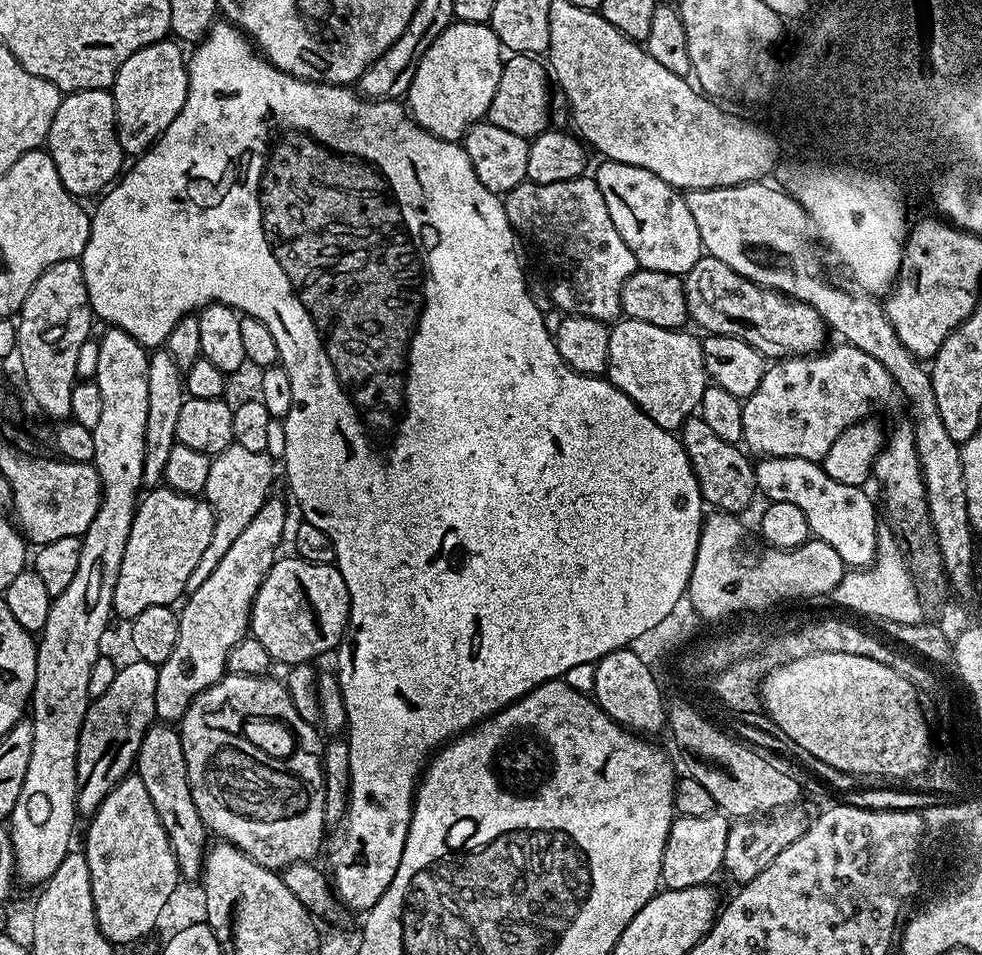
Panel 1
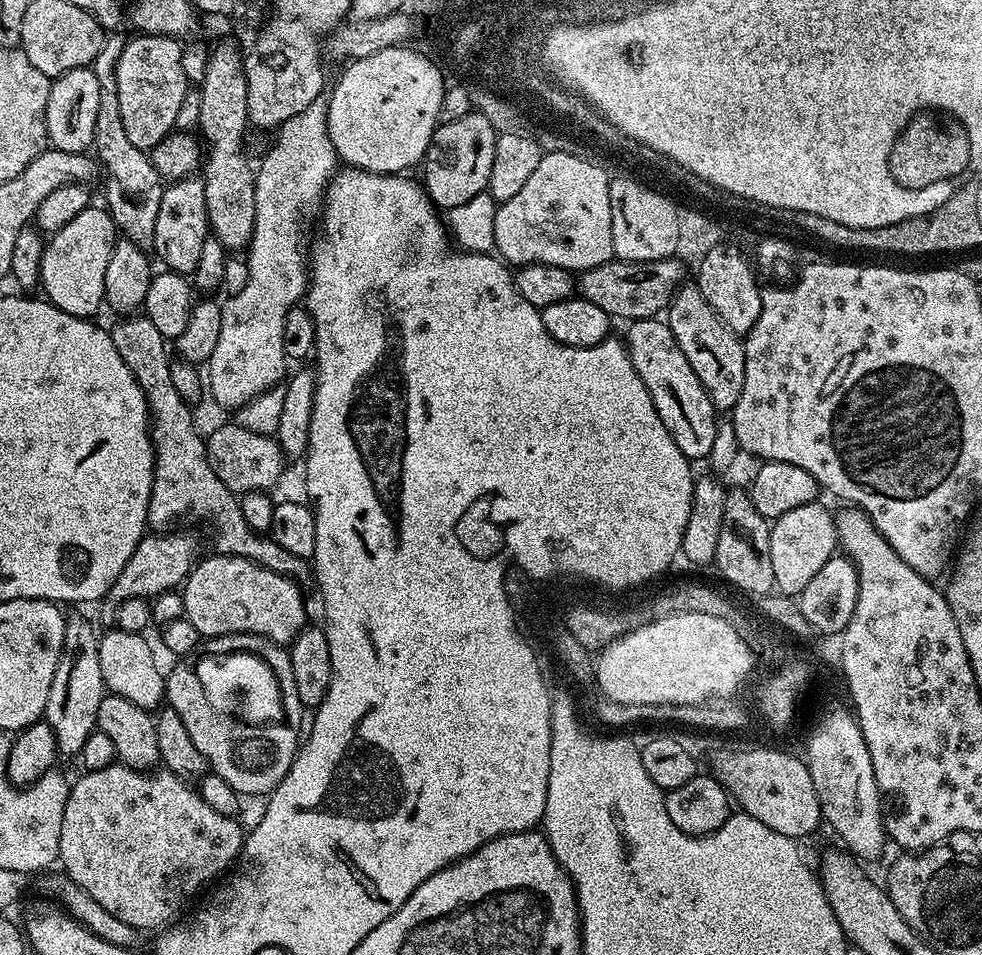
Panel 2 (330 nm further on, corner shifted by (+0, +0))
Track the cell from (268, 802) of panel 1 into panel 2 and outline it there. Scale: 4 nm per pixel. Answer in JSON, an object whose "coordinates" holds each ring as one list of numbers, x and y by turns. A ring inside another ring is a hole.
{"coordinates":[[244,632,237,636,223,637,222,644,228,650,252,652,268,664,274,678,277,679,281,690,281,702,284,704,284,715,287,722,292,723,292,728,286,724,287,722,250,724,243,721,241,726,234,726,234,722,230,722,230,726,220,726,221,713,215,712,207,704,202,685,198,682,198,674,188,662,176,662,172,669,167,669,166,704,174,709,178,718,182,718,194,746,198,746,198,754,202,754,202,758,208,760,209,769,218,778,228,782,241,797,263,797,278,787,282,778,286,778,298,751,298,732,293,726,300,723,302,707,298,700,298,691,294,688,289,653,281,645,264,636,248,636]]}

